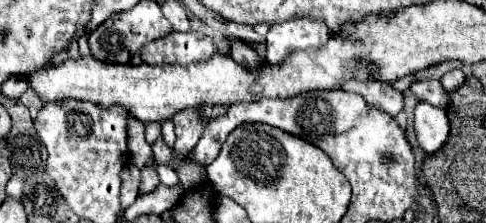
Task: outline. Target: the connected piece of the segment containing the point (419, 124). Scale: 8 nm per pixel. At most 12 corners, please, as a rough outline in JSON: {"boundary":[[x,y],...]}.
{"boundary":[[429,102],[415,108],[421,148],[435,154],[451,132],[447,112]]}

